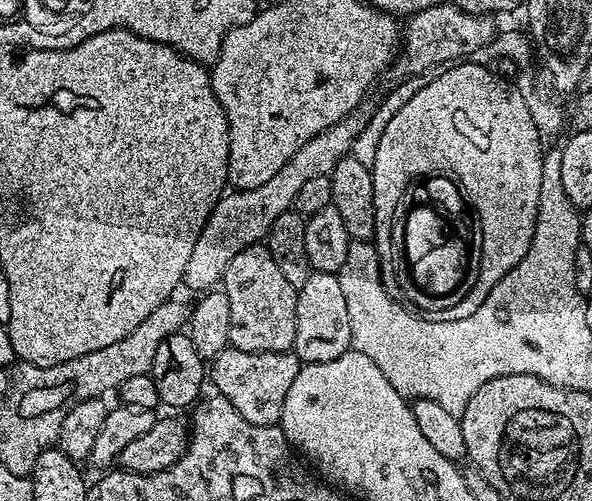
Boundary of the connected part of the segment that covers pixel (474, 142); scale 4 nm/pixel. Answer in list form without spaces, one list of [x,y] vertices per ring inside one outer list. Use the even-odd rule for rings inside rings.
[[[470,62],[456,63],[455,68],[424,86],[406,102],[401,110],[390,119],[385,134],[378,143],[377,156],[370,166],[373,178],[373,218],[375,219],[374,243],[387,246],[391,243],[391,227],[395,221],[395,211],[401,202],[404,188],[412,187],[420,178],[450,176],[459,186],[463,199],[468,200],[479,216],[481,226],[481,270],[473,290],[457,302],[457,306],[447,308],[442,319],[456,320],[469,318],[481,307],[481,302],[489,298],[489,290],[529,254],[529,246],[535,233],[537,202],[541,198],[541,170],[545,144],[539,140],[532,115],[525,106],[525,100],[511,80],[502,80],[490,67]]]

